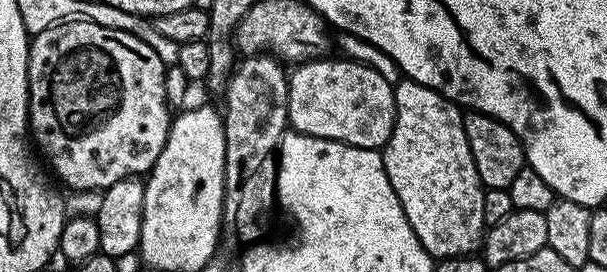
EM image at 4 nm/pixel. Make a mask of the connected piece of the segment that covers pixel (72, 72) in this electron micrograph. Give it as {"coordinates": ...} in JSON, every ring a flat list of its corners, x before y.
{"coordinates":[[64,20,62,24,54,24,45,30,34,33,30,37,29,58,27,59,27,77,29,78,29,106,27,107,27,123,29,125,29,136,34,147,43,151,42,159,51,163,50,171,56,177,60,176,71,188,79,192,91,192,94,188,106,190,113,186,113,182,121,182,132,178,142,177,150,173,152,166,157,162,161,150,167,141,167,132,171,129,173,119,172,109,167,103,165,92,165,74,168,65,157,58,157,50,141,38,133,38,133,34,125,34,125,30,109,30,105,26,95,24,92,20]]}

